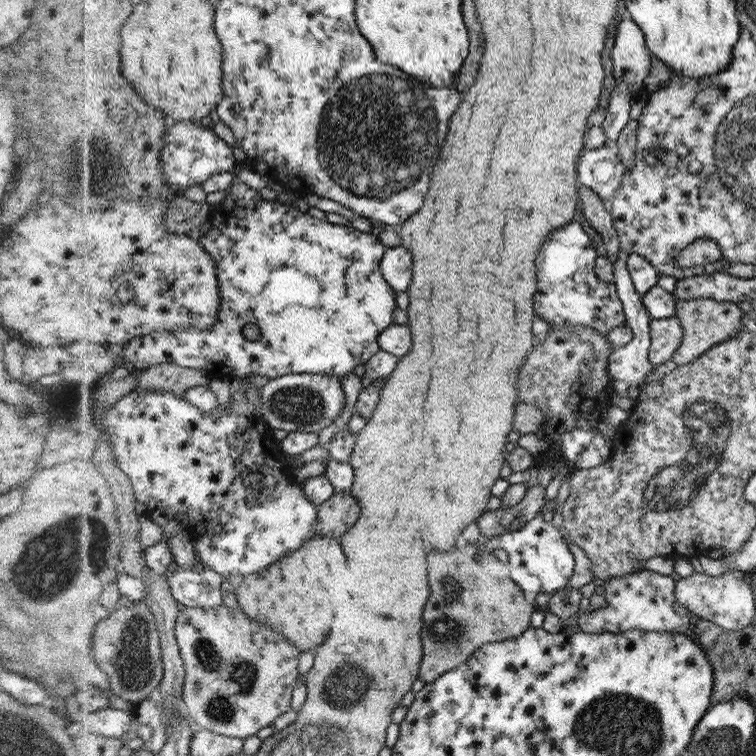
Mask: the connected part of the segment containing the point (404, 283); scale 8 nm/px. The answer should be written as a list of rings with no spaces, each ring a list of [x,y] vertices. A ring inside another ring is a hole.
[[[402,246],[387,248],[383,255],[382,273],[384,280],[395,289],[397,294],[407,291],[413,275],[411,254]]]

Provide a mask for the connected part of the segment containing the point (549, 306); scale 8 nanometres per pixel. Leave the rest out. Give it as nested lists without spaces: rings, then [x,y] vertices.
[[[580,221],[558,228],[552,234],[552,240],[548,240],[548,244],[544,244],[538,253],[539,292],[536,293],[535,309],[544,322],[550,326],[575,324],[595,328],[604,336],[613,328],[626,324],[626,310],[623,309],[615,283],[600,280],[596,274],[598,254],[592,248],[590,236],[582,230]]]

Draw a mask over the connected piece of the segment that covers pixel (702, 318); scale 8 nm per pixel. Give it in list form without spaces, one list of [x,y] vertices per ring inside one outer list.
[[[709,299],[676,300],[676,316],[682,323],[683,341],[674,351],[673,361],[677,365],[688,364],[698,358],[704,351],[719,342],[728,340],[743,328],[740,316],[743,311],[738,304],[717,302]]]

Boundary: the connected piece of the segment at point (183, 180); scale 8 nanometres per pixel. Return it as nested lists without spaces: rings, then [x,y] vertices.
[[[207,121],[177,122],[170,128],[167,135],[167,146],[164,147],[161,154],[161,166],[164,166],[167,183],[169,186],[176,186],[180,191],[184,191],[190,188],[190,186],[202,185],[216,174],[235,171],[238,165],[240,165],[240,162],[236,160],[236,156],[234,156],[234,146],[222,140],[222,138],[214,132],[212,123]]]

